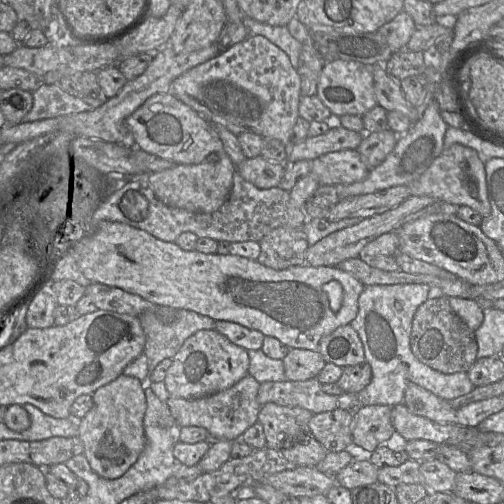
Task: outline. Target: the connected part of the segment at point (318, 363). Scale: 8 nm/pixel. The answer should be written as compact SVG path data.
M289 349L283 359L285 377L288 381L305 381L317 378L326 362L318 351Z

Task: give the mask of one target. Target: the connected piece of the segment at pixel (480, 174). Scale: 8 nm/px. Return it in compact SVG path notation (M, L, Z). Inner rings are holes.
M453 144L448 148L444 148L427 170L409 184L409 188L412 196L427 196L458 206L468 206L483 218L487 217L491 212L485 165L474 149L461 144Z

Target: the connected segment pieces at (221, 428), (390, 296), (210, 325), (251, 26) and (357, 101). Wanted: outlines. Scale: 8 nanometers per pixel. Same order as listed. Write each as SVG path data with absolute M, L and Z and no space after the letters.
M248 374L232 387L212 395L196 399L170 397L166 401L179 428L198 426L208 431L212 443L197 464L203 473L213 472L231 459L232 441L241 439L242 434L258 421L261 408L257 400L259 387L260 383Z
M424 283L366 285L358 298L356 317L349 323L362 342L365 361L371 366L370 383L357 393L361 406L395 406L404 400L408 382L415 383L444 400L468 394L475 387L466 372L444 374L420 362L412 353L410 334L418 307L427 299L444 296L441 289Z
M176 309L174 320L162 322L155 313L144 311L138 317L145 333L144 354L148 360L146 383L152 383L151 374L166 358L173 359L183 343L200 330L215 330L216 321L208 316L185 309Z
M243 13L243 21L249 34L264 36L283 50L289 57L292 66L297 69L302 43L295 39L286 26L272 26L261 23Z
M345 60L325 62L319 75L316 95L334 117L346 114L362 116L377 105L371 66Z

